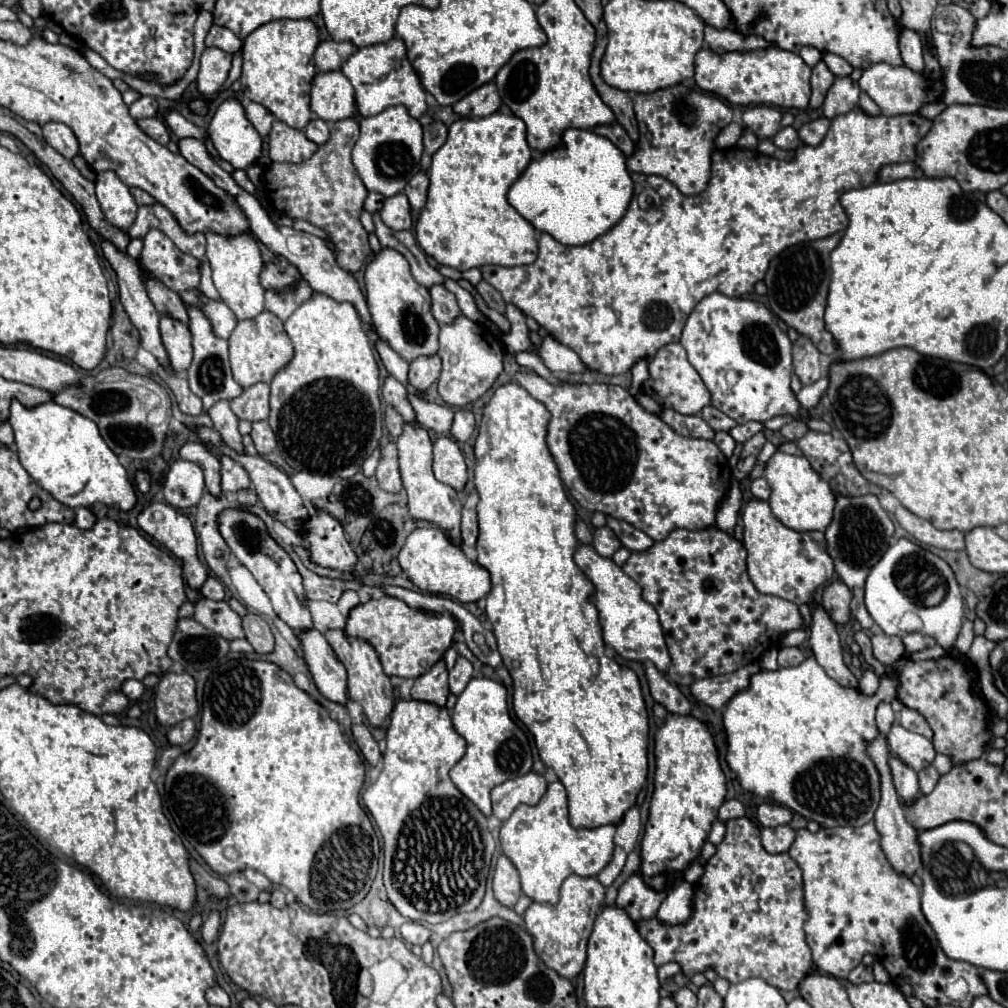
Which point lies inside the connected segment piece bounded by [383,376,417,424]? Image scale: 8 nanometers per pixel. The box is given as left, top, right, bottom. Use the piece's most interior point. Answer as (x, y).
(395, 394)

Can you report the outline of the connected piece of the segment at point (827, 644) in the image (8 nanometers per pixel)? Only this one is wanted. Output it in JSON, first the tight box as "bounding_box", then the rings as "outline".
{"bounding_box":[809,608,859,688],"outline":[[[815,608],[813,612],[809,646],[813,650],[815,660],[823,666],[823,670],[833,680],[837,680],[845,688],[859,688],[859,680],[853,676],[853,672],[843,662],[837,626],[835,622],[831,622],[831,618],[827,616],[823,608]]]}

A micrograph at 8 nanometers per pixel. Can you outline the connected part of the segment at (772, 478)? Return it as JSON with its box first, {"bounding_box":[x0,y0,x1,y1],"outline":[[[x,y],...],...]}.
{"bounding_box":[760,452,835,532],"outline":[[[775,452],[765,464],[763,476],[760,478],[767,478],[769,482],[769,488],[771,488],[769,506],[771,506],[773,516],[787,528],[793,528],[797,532],[809,532],[809,530],[823,532],[831,524],[835,494],[831,492],[827,482],[819,478],[819,474],[811,468],[805,456],[791,456],[785,452]]]}

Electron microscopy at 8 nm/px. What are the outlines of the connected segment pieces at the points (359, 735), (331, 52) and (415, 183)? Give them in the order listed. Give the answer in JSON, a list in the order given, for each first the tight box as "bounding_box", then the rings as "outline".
[{"bounding_box":[351,724,381,766],"outline":[[[353,724],[351,730],[353,730],[353,738],[355,738],[359,750],[363,752],[365,760],[367,760],[371,766],[375,766],[375,764],[379,762],[379,758],[381,758],[381,752],[379,752],[379,746],[377,746],[375,738],[371,736],[369,728],[367,728],[365,724]]]},{"bounding_box":[315,40,357,72],"outline":[[[325,40],[325,42],[321,42],[321,44],[317,46],[317,50],[315,50],[315,64],[317,64],[319,72],[339,70],[355,50],[357,50],[357,48],[355,48],[351,42]]]},{"bounding_box":[405,172,429,212],"outline":[[[425,172],[415,174],[415,178],[411,178],[405,186],[405,196],[409,198],[409,206],[413,212],[419,212],[425,206],[427,200],[427,186],[429,186],[429,178]]]}]

